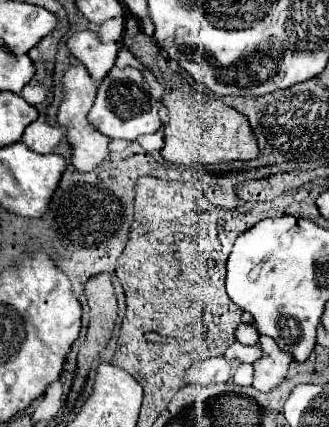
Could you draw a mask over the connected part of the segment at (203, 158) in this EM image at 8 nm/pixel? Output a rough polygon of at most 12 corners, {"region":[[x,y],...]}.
{"region":[[139,20],[123,46],[167,90],[161,156],[181,166],[255,160],[247,118],[173,72]]}

